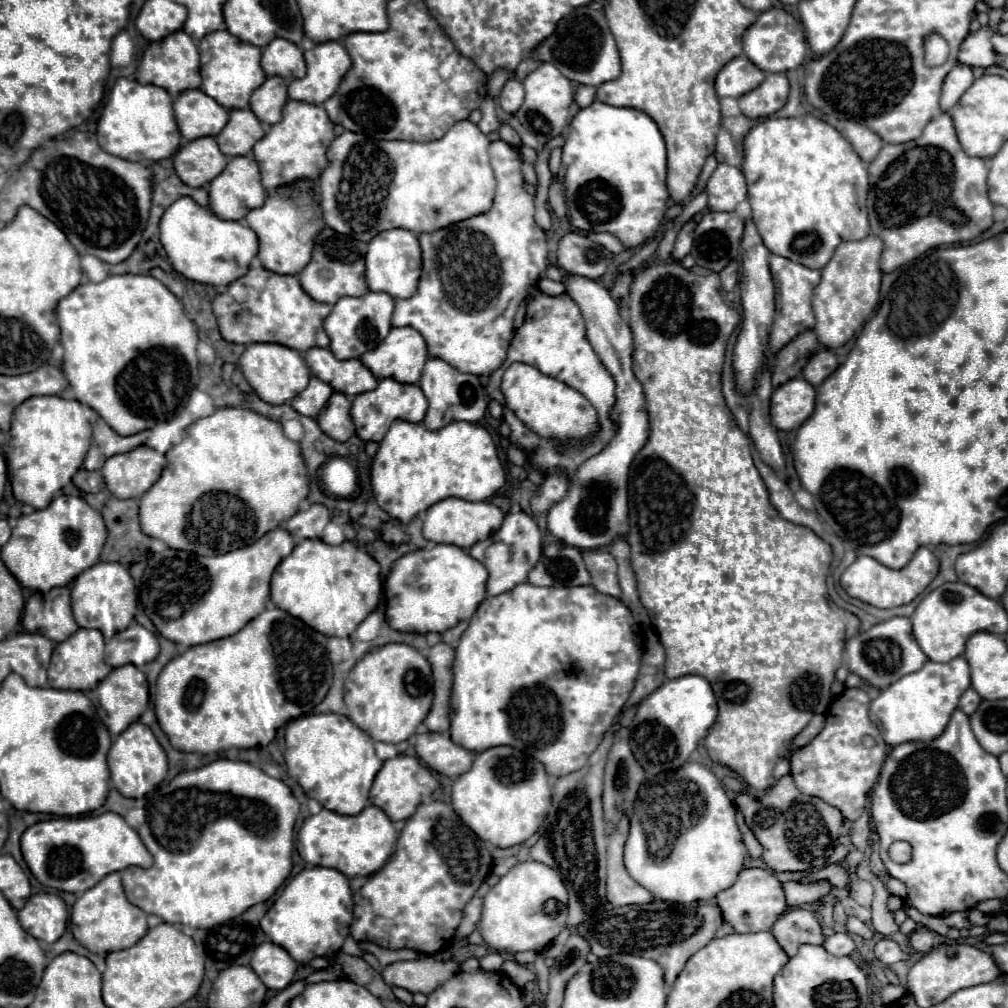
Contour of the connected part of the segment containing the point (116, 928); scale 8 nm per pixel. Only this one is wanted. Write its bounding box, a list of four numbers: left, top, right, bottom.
[70,872,148,954]

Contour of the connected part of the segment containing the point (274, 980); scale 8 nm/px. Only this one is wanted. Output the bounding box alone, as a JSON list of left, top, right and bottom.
[250,942,298,990]

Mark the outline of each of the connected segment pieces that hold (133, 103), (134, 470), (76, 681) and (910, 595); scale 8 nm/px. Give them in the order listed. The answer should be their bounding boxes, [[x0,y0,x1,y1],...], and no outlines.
[[98,78,180,162],[102,446,166,498],[48,628,112,690],[840,548,940,608]]

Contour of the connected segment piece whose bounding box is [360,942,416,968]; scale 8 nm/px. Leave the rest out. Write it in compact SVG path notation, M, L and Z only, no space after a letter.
M362 942L360 946L362 946L362 950L372 952L378 958L378 962L380 962L382 968L386 968L388 964L394 964L398 960L408 960L408 956L416 956L414 950L384 950L384 948L378 948L372 942Z

